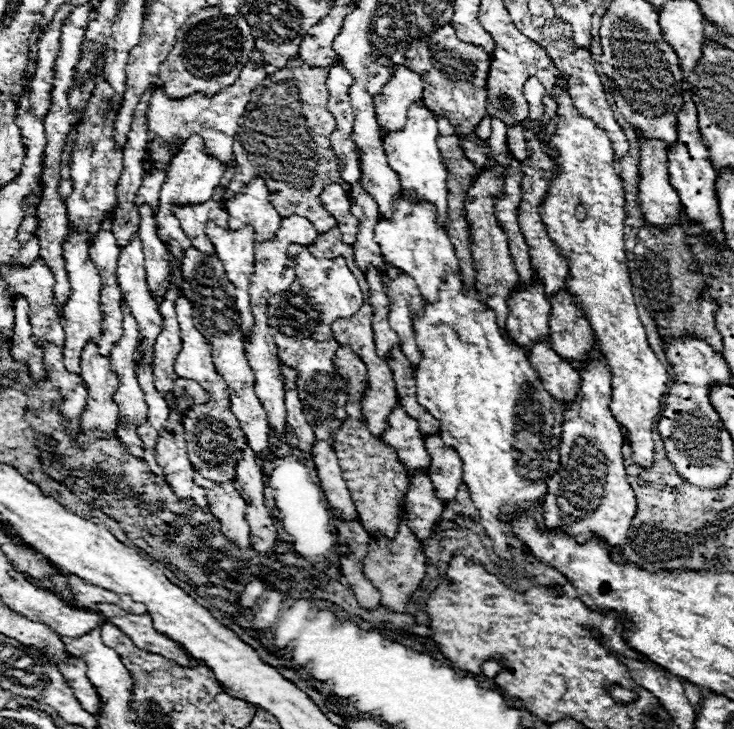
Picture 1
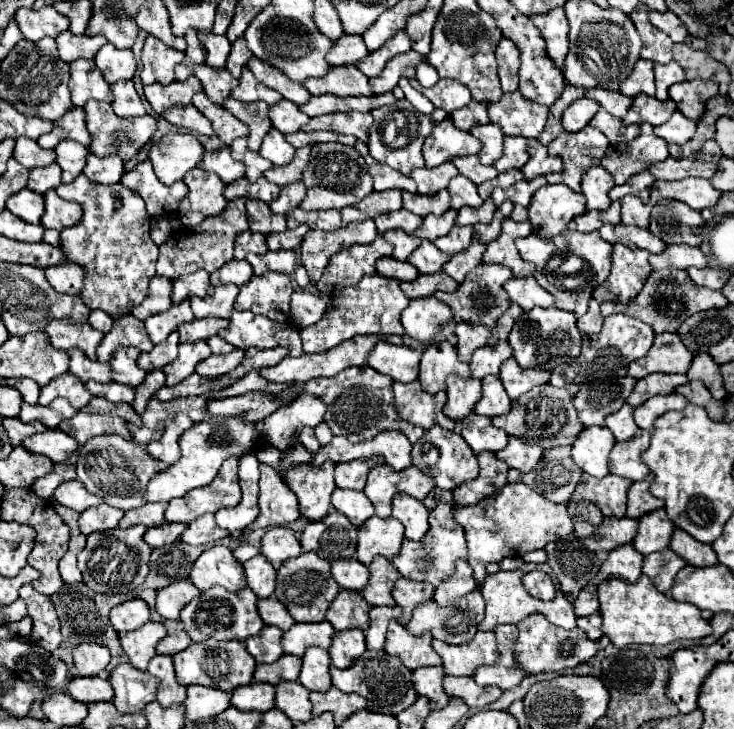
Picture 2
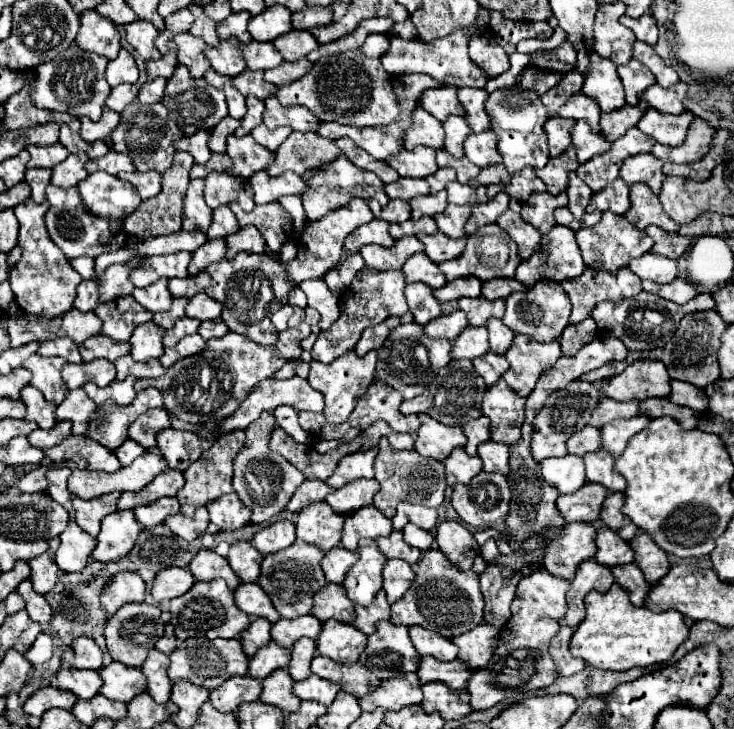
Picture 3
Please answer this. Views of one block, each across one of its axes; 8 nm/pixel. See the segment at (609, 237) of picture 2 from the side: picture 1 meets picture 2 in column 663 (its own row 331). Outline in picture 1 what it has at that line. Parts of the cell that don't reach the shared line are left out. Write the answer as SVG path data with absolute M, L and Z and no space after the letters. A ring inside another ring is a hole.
M208 224L208 236L214 244L214 250L216 250L216 256L220 258L220 262L224 264L224 270L226 270L226 278L234 284L236 288L236 294L234 294L234 306L236 306L236 312L240 314L240 328L242 328L242 334L244 334L244 340L248 340L250 336L250 330L252 330L252 324L254 324L254 318L252 318L252 310L250 310L250 278L254 276L254 240L252 240L252 234L254 230L252 228L242 228L238 232L232 232L232 230L222 230L218 228L216 224Z

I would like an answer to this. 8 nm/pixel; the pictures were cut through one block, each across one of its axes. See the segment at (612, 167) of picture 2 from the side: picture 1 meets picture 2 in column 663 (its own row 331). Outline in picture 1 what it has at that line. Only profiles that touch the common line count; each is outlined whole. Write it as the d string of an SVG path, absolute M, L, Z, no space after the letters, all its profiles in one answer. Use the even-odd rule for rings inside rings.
M132 240L132 244L128 244L128 248L122 248L120 250L120 260L118 260L118 270L116 270L116 282L122 290L122 296L124 296L124 302L126 306L130 308L130 314L134 316L136 324L138 324L138 332L140 332L140 344L136 348L136 366L140 364L140 360L144 360L146 364L152 364L152 358L154 358L154 342L156 342L156 336L160 334L162 330L162 314L158 312L158 304L154 300L154 296L150 294L148 290L148 284L146 284L146 270L144 270L144 254L142 254L142 242L138 240Z

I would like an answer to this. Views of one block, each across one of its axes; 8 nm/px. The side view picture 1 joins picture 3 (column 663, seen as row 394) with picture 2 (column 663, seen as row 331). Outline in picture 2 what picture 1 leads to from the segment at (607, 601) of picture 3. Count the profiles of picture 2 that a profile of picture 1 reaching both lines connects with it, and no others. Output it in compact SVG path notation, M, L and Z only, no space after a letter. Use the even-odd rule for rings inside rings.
M646 574L632 584L628 580L612 578L598 584L598 600L602 614L602 632L614 646L624 648L628 644L670 644L674 640L698 640L712 634L712 626L702 612L688 602L676 602L670 596L658 592Z

